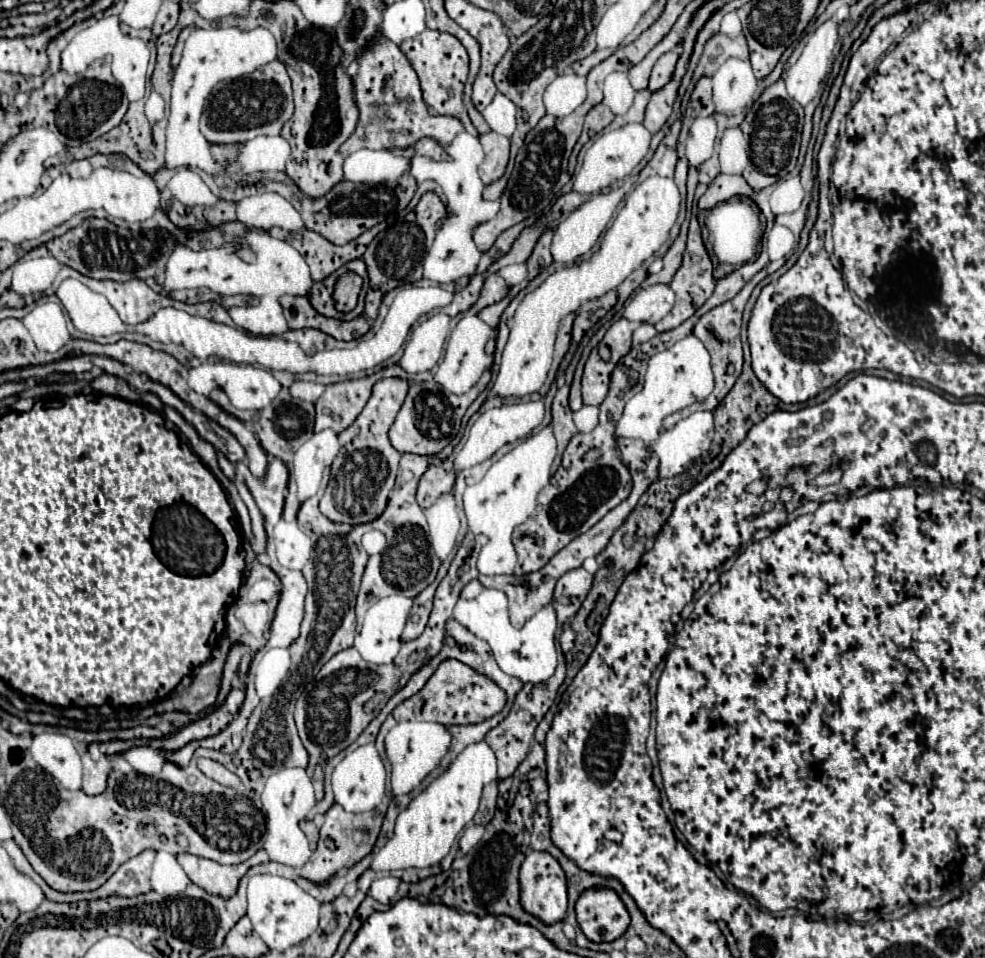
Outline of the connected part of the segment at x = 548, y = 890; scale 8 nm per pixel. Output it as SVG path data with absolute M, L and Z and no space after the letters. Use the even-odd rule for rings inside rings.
M532 850L526 856L526 860L522 862L522 868L520 868L520 884L522 884L522 906L524 906L526 912L538 916L546 924L554 924L554 922L562 920L562 916L566 914L568 896L566 896L564 870L560 868L560 864L558 864L556 858L552 858L546 852Z

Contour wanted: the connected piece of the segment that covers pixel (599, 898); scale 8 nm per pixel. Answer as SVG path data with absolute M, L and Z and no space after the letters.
M610 888L584 890L576 902L576 918L592 942L616 940L630 924L624 902Z

